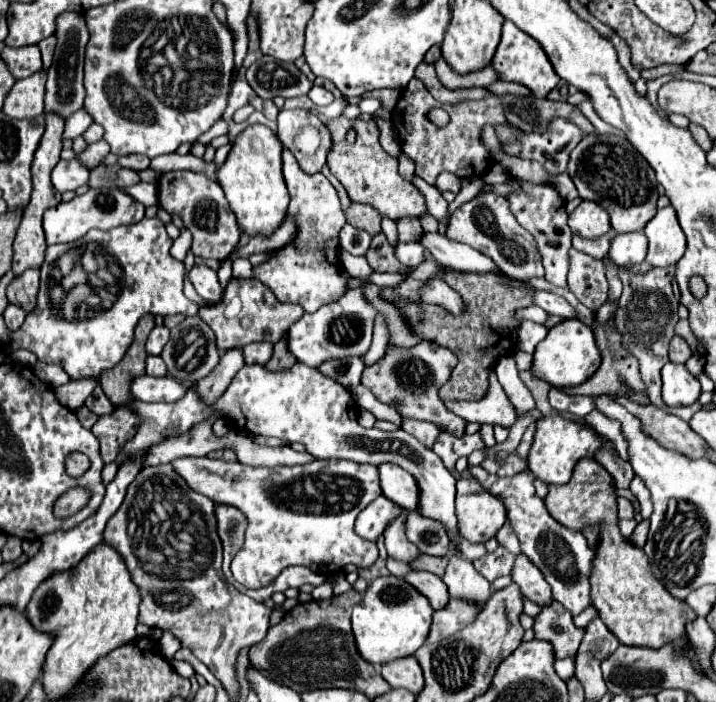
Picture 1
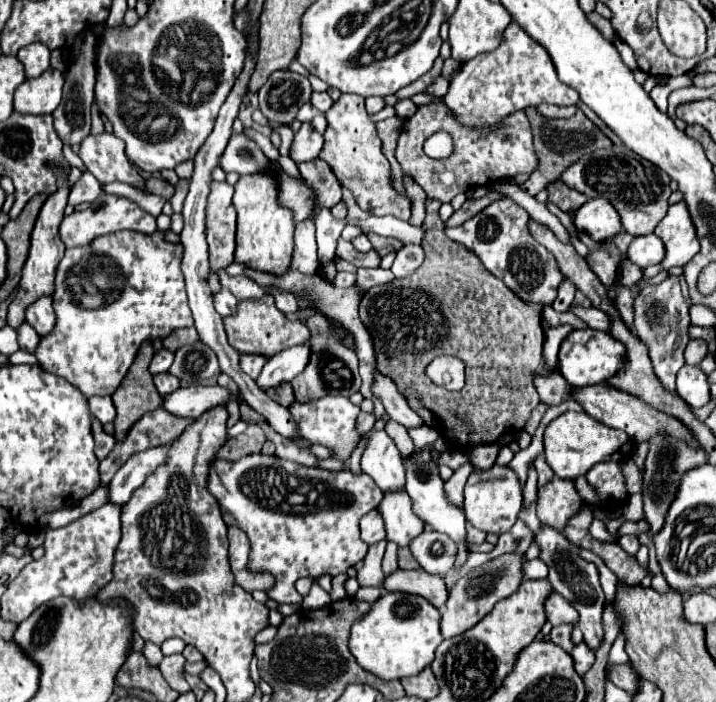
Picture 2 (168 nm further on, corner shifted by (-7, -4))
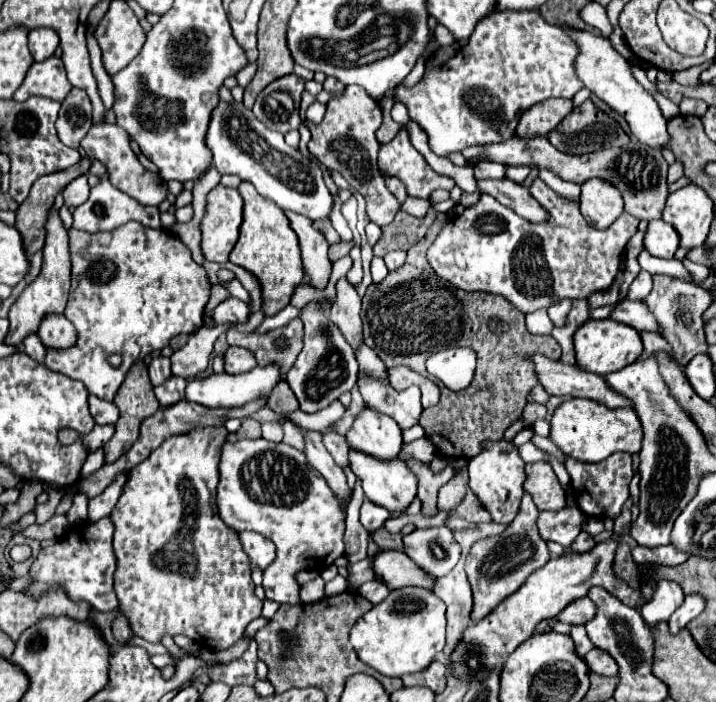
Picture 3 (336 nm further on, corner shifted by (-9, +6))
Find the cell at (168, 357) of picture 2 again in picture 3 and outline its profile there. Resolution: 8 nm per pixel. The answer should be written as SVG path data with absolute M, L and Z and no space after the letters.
M164 355L152 357L152 361L148 365L148 375L150 375L152 385L160 385L164 379L168 379L172 375L170 373L170 359Z

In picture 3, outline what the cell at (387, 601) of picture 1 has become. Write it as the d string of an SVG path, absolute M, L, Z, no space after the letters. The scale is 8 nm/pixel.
M422 587L394 589L390 595L374 605L362 619L358 619L350 631L350 643L356 649L360 661L372 669L388 675L402 677L426 669L438 651L444 649L446 629L446 605L432 591Z

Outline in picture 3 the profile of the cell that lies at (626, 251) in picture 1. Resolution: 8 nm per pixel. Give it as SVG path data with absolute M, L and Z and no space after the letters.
M662 219L650 221L646 235L644 235L644 249L654 257L670 259L674 251L678 249L678 237L672 225L668 225Z

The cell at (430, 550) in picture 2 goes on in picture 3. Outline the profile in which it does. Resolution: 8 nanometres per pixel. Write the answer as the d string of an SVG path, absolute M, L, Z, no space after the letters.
M448 527L416 529L404 535L404 545L406 555L436 579L452 571L460 559L460 545Z

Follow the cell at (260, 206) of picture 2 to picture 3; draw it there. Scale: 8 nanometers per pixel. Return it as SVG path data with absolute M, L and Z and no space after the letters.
M240 183L238 191L244 199L244 221L240 225L240 237L230 253L230 261L246 267L258 277L264 295L262 309L266 315L276 315L282 307L290 303L294 287L304 279L304 271L300 265L300 249L296 245L296 233L292 231L286 213L280 207L276 207L274 201L264 199L252 183Z

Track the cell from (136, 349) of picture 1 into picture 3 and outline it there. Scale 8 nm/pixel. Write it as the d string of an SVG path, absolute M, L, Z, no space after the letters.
M138 359L138 361L132 365L132 369L128 371L124 383L120 385L120 389L118 389L118 393L116 393L116 397L114 397L114 403L116 403L118 409L120 409L120 419L116 421L116 433L114 433L114 437L104 445L106 463L116 461L120 455L124 455L124 453L130 449L130 445L138 439L140 423L142 423L150 413L156 413L156 409L160 407L160 403L156 401L156 395L154 395L154 391L152 391L150 377L148 377L148 371L146 371L146 369L148 369L148 367L146 367L144 359Z

